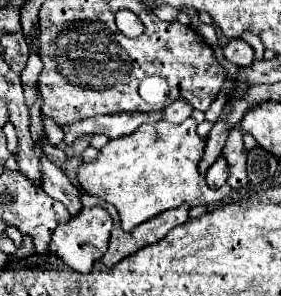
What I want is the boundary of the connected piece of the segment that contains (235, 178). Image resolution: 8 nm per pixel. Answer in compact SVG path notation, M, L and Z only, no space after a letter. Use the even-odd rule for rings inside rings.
M238 129L238 133L229 133L222 156L229 162L229 178L227 184L231 188L243 188L249 182L247 176L247 150L243 146L243 130Z

